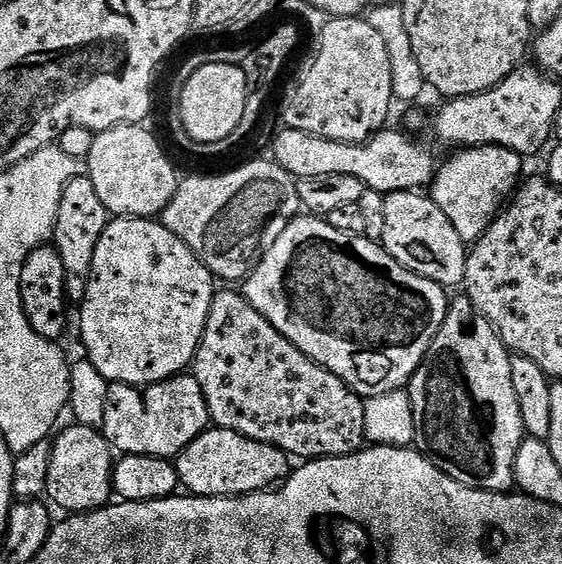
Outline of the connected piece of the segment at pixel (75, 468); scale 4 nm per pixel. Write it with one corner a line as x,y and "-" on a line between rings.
76,423
70,424
70,426
70,429
63,430
64,428
62,428
53,441
51,471
47,471
48,500
59,503
71,515
89,513
93,509
104,509
114,496
114,450
104,432

